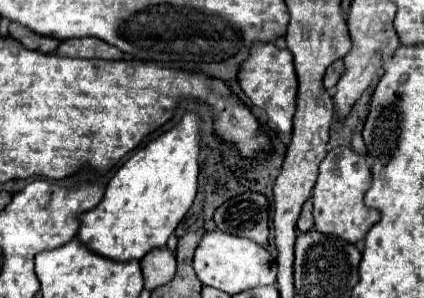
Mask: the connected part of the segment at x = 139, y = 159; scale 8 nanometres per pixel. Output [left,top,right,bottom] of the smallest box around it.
[78,111,200,261]

